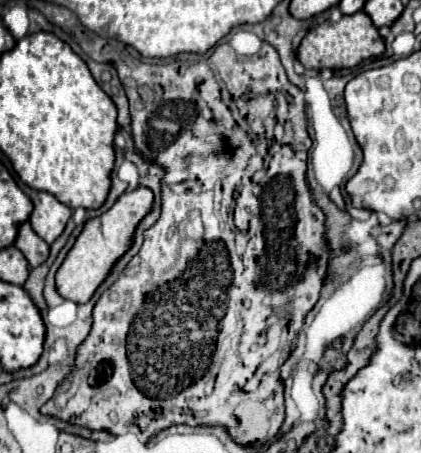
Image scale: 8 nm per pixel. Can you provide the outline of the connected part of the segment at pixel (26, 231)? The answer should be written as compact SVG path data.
M27 221L19 225L15 247L25 255L27 263L31 267L41 265L49 255L49 245L45 241L41 241L41 237L37 237L37 233L33 233L33 229Z

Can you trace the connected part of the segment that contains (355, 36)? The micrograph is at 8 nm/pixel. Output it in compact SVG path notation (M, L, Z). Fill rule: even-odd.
M365 11L343 15L339 21L325 21L309 29L297 45L297 59L307 69L347 69L359 65L367 57L377 57L385 51L385 43L369 21Z

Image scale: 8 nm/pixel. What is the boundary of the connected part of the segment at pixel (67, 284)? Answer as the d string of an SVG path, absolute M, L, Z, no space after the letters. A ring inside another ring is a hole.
M137 187L133 191L123 193L111 209L101 213L99 217L87 219L83 231L77 235L73 247L65 255L61 267L55 273L55 287L63 299L75 303L87 303L93 291L103 283L107 273L111 271L113 263L129 249L137 223L149 213L153 205L153 193L145 187Z

